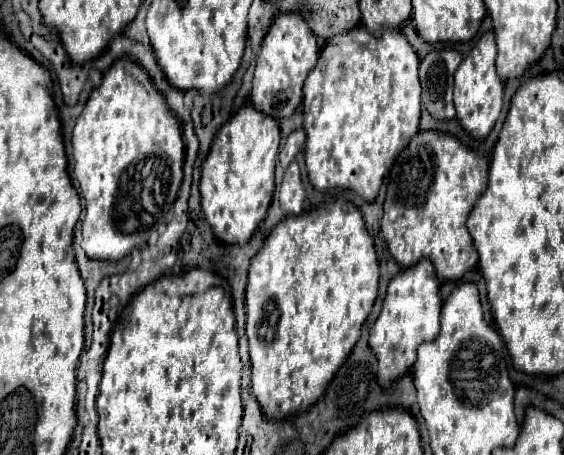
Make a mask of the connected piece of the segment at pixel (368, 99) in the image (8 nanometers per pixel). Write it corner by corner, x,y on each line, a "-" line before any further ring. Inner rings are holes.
364,25
348,35
334,35
320,49
316,67
304,81
304,129
306,129
306,167
310,183
320,189
346,187
356,191
362,199
374,201
382,177
394,163
396,155
416,135
420,123
420,83
418,83
418,55
412,51
408,39
400,29
384,29
380,37
372,35

